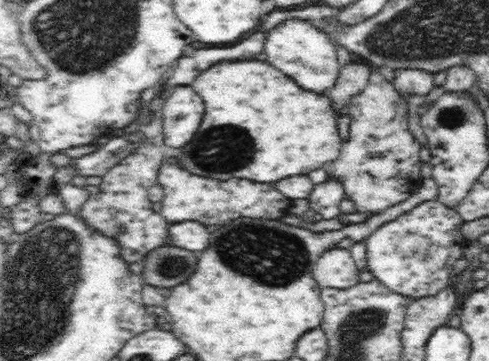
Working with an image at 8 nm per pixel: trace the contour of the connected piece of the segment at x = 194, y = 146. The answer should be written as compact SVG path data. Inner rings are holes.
M224 60L206 70L204 78L196 78L192 88L204 98L206 110L194 140L176 156L180 166L192 174L220 180L238 176L254 183L274 184L287 176L307 175L339 155L342 139L338 135L339 115L334 111L332 97L325 92L316 94L304 90L294 79L288 80L288 76L264 60Z

